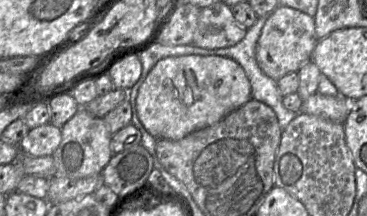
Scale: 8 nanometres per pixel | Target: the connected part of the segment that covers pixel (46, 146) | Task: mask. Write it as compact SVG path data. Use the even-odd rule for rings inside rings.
M50 122L32 128L18 144L22 153L34 157L52 155L62 139L61 129Z

